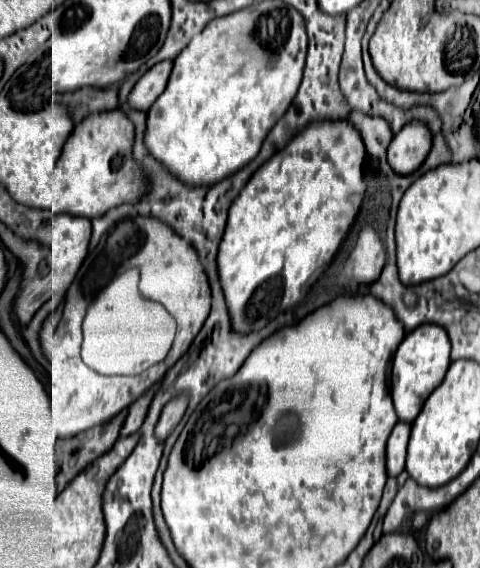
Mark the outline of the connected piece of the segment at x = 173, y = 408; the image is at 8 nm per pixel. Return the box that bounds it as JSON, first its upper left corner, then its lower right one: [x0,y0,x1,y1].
[155,393,189,441]

